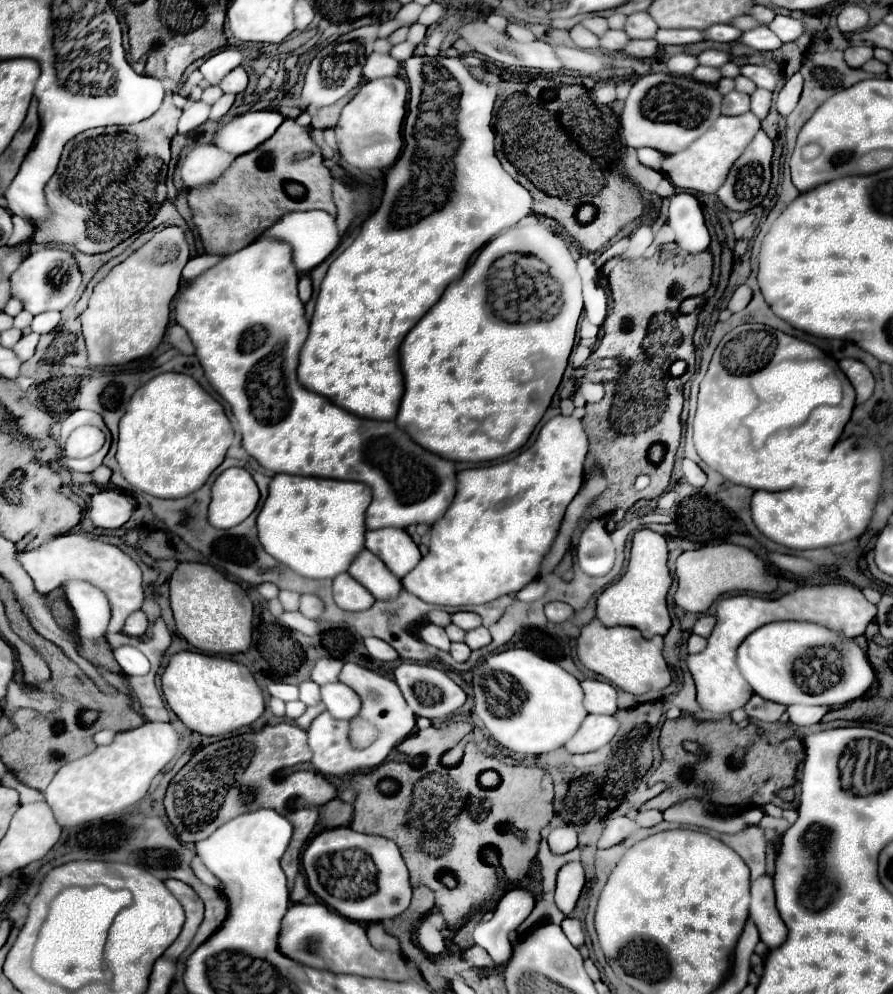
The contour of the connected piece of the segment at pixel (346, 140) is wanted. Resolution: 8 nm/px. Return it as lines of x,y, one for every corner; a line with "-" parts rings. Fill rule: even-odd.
377,78
365,82
355,98
343,108
337,122
335,140
345,162
359,170
385,170
393,166
401,154
401,124
405,116
407,84
401,78

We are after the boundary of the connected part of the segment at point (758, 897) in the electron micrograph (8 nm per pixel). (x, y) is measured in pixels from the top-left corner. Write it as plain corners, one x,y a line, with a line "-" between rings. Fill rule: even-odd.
763,874
751,882
751,906
749,918
755,922
761,942
769,948
777,948
787,938
787,926
783,924
777,908
775,908
775,892
773,878

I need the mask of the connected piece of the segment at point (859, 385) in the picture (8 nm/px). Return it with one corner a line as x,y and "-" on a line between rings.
845,358
839,362
839,368
845,372
845,376
851,380
855,392
857,392
857,404
863,404
865,400
871,398
873,394
873,376
869,372
869,368
859,362
859,360
851,360
851,358

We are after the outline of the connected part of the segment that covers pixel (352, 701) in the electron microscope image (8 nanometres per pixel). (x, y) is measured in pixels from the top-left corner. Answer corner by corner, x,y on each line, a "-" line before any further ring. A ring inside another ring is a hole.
341,682
321,686
321,702
325,704
327,712
337,720
351,720
361,708
359,696

